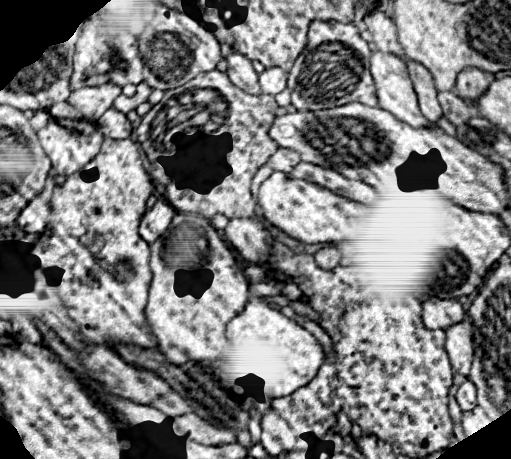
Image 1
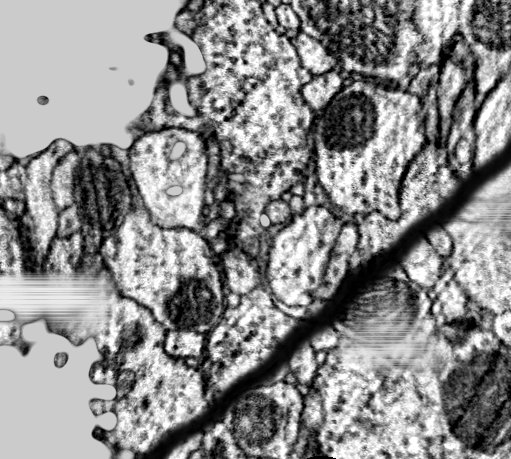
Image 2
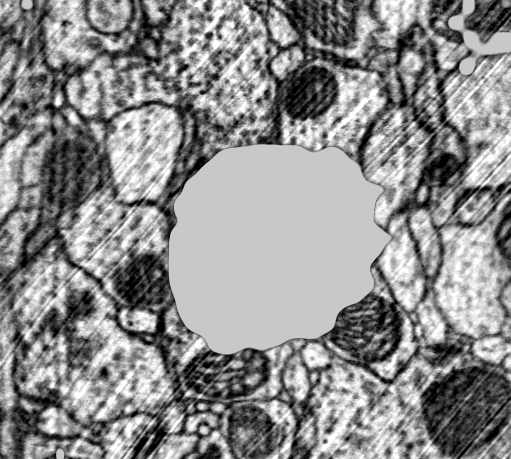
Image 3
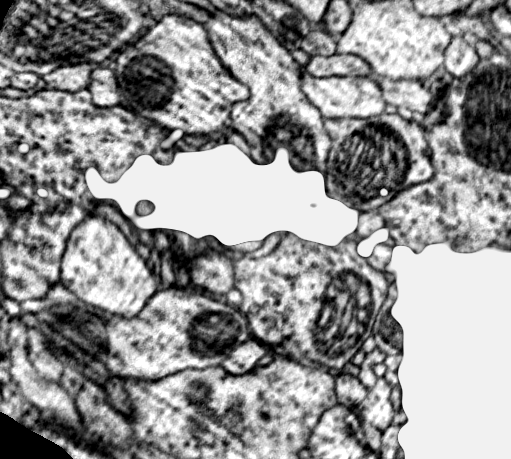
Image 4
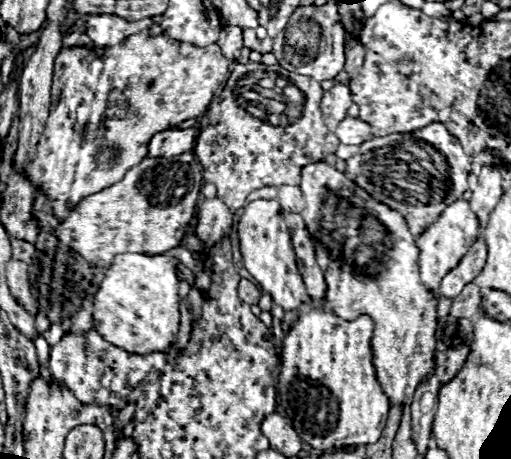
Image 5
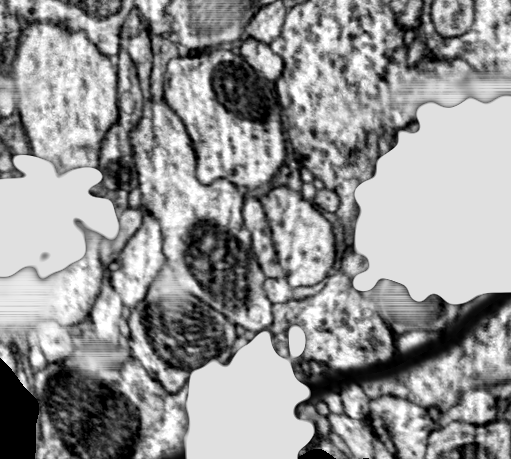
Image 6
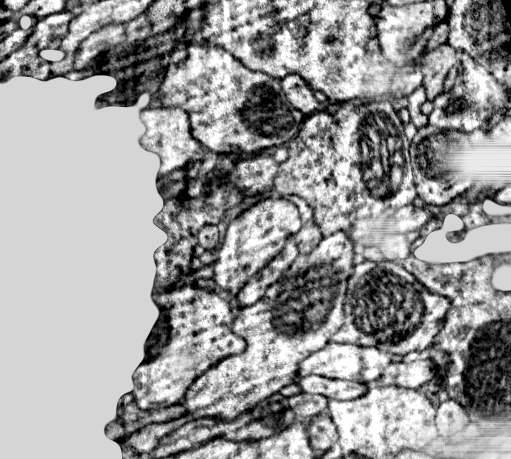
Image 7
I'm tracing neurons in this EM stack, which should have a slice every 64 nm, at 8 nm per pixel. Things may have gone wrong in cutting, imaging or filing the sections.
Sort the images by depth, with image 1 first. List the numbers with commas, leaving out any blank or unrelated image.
1, 2, 3, 4, 5, 6, 7

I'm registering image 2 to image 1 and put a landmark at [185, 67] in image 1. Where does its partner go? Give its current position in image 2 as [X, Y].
[261, 400]

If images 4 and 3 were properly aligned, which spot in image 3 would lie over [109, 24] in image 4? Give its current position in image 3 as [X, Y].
[341, 34]

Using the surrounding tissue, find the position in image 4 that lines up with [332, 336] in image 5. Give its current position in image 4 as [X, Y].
[212, 105]

